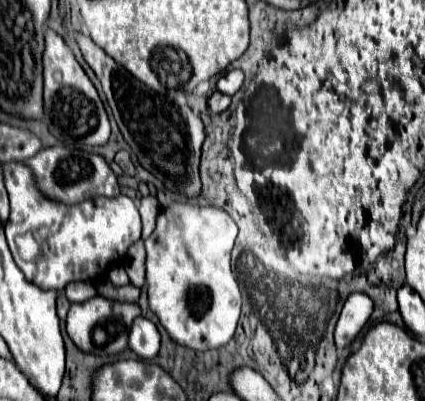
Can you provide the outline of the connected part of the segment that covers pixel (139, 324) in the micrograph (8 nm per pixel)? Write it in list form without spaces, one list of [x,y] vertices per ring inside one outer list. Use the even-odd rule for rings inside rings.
[[[136,317],[134,325],[130,327],[128,347],[144,361],[154,359],[160,349],[160,335],[156,325],[144,317]]]

